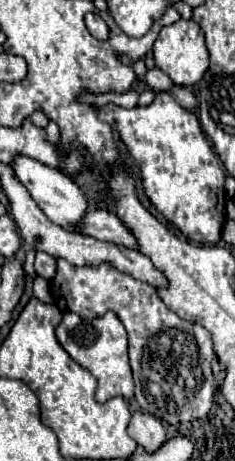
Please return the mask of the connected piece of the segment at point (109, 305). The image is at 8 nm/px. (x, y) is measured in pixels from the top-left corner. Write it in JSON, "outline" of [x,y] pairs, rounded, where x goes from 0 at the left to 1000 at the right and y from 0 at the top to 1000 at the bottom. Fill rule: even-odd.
{"outline":[[[243,560],[243,590],[209,607],[226,655],[268,677],[319,677],[345,690],[421,690],[455,672],[481,672],[506,694],[532,703],[549,725],[549,781],[557,803],[574,820],[574,863],[609,894],[651,898],[711,920],[770,920],[787,911],[830,911],[881,902],[881,894],[906,881],[906,850],[915,850],[915,820],[898,807],[898,781],[906,781],[906,746],[889,720],[830,703],[762,690],[736,672],[702,664],[702,655],[677,646],[668,625],[626,620],[626,612],[591,612],[506,586],[489,586],[472,573],[438,568],[413,577],[311,577],[268,560]]]}

